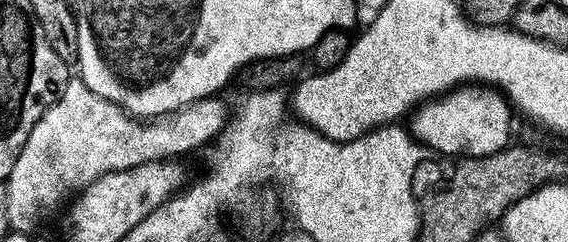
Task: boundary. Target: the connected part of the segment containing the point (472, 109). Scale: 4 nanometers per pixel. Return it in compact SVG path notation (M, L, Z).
M463 84L442 96L424 101L410 115L409 131L411 137L428 151L468 154L466 157L471 160L487 160L491 153L509 145L511 114L513 110L508 99L498 89L487 84Z

